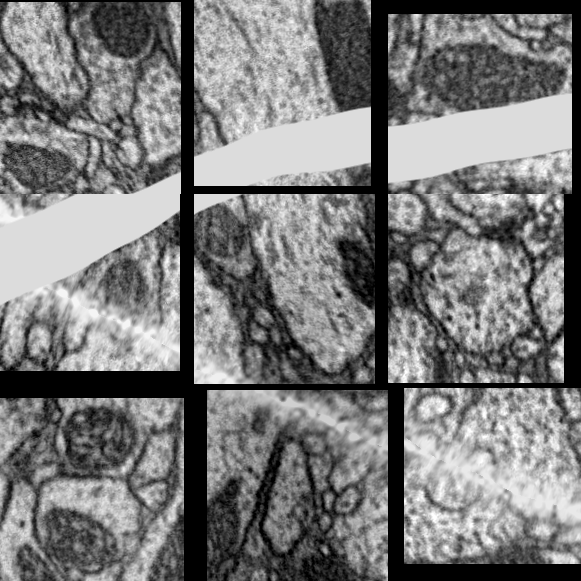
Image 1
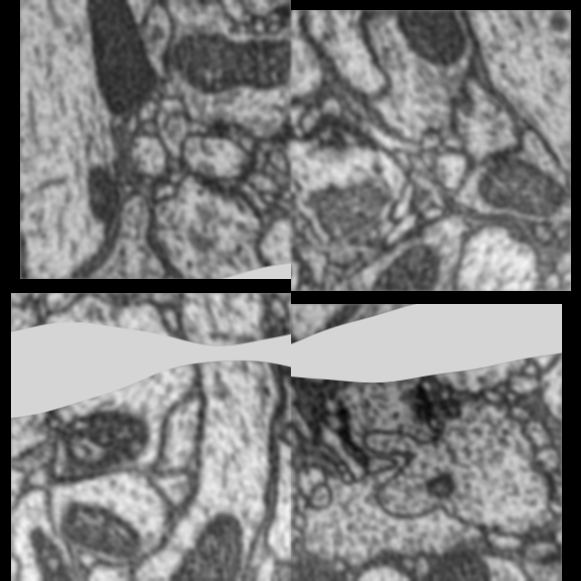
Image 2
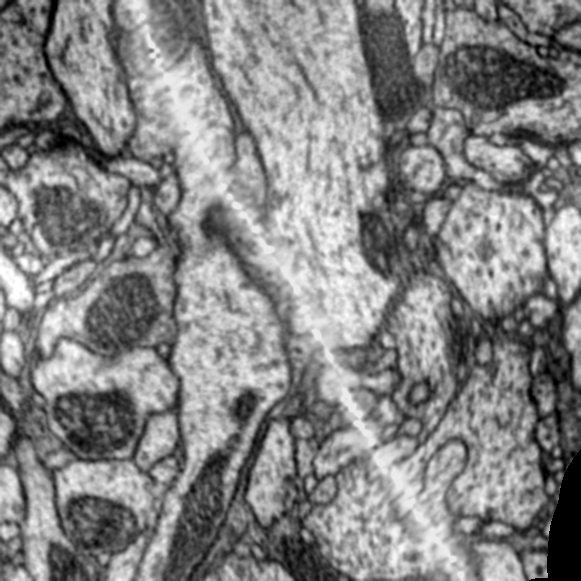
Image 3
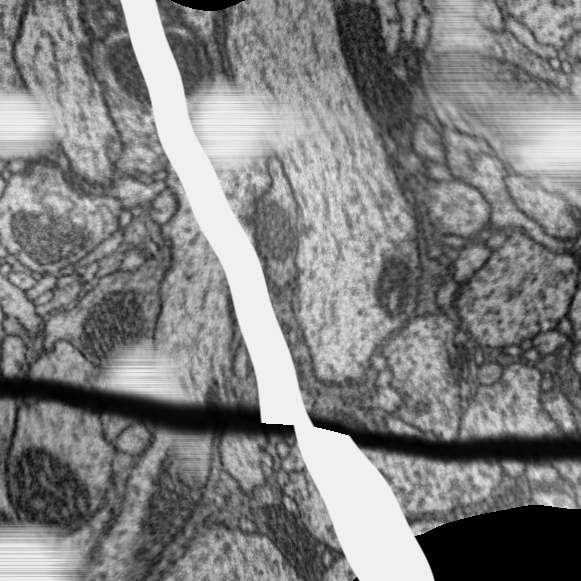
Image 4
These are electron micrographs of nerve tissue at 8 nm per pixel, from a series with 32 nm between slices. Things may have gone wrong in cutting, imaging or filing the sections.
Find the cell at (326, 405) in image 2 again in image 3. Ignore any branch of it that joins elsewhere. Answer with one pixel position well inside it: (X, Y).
(385, 339)

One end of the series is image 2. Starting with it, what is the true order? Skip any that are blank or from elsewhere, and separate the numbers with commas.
2, 1, 3, 4

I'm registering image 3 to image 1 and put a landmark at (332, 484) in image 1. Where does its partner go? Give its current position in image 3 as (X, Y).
(315, 470)

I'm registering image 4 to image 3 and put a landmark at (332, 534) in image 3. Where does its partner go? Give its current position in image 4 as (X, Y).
(311, 500)

